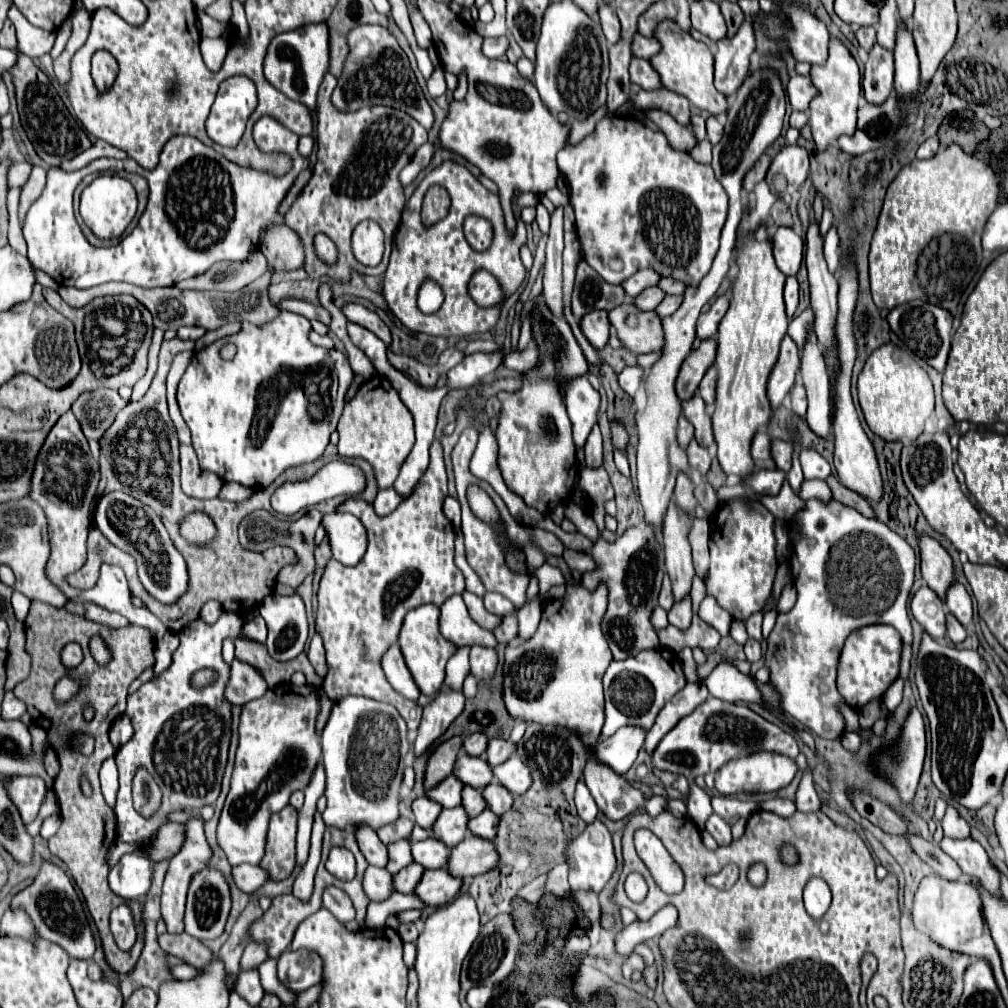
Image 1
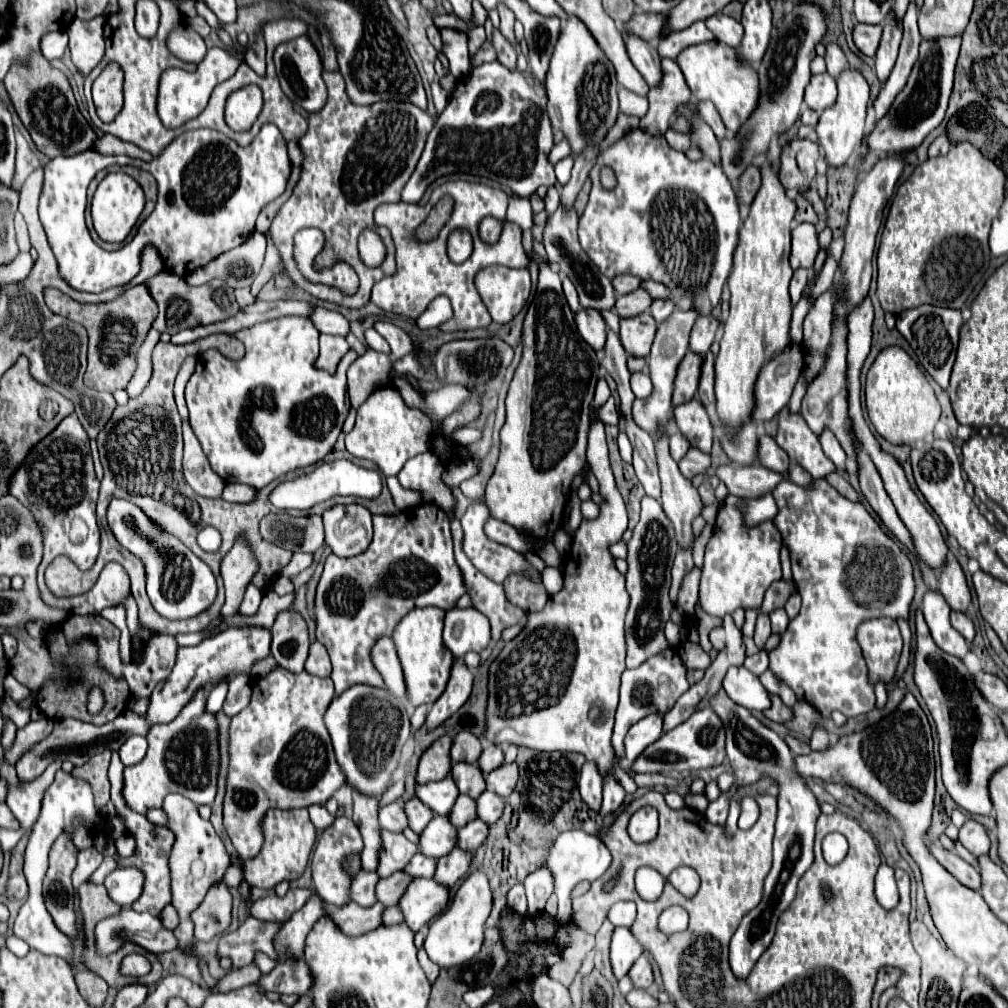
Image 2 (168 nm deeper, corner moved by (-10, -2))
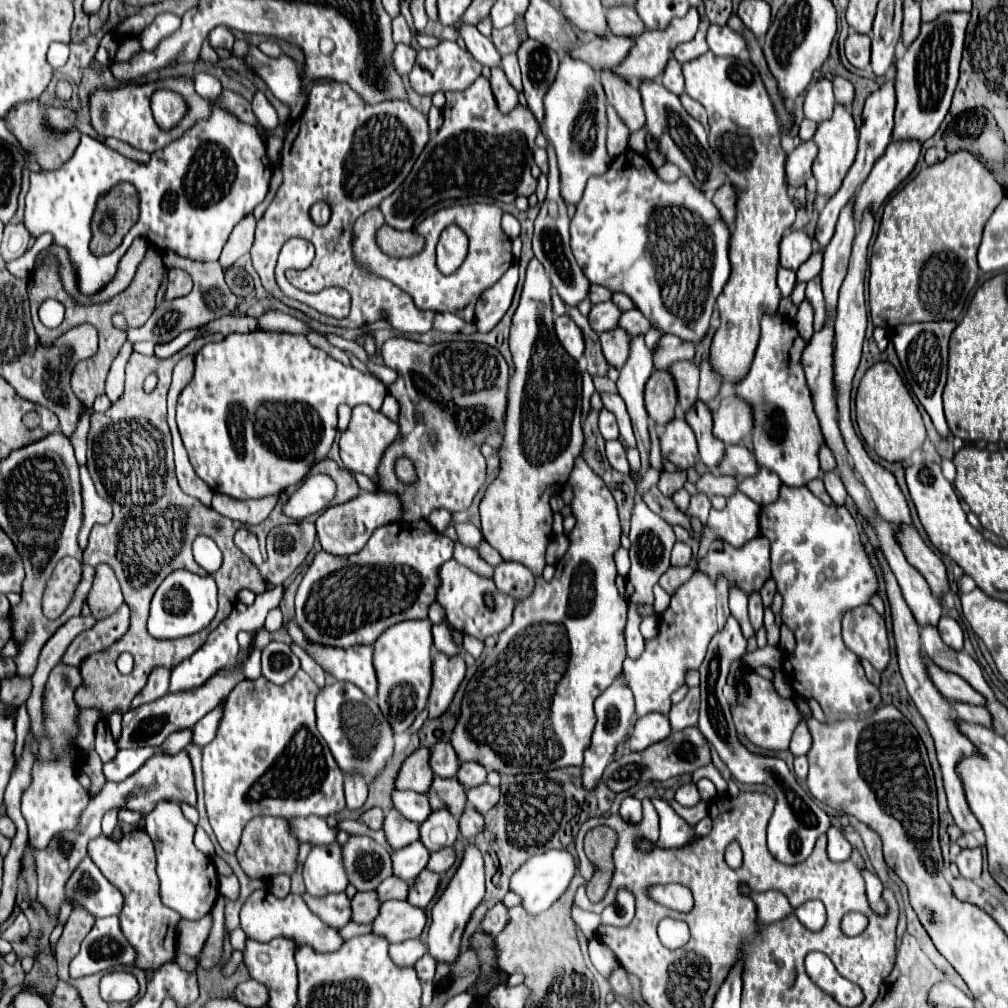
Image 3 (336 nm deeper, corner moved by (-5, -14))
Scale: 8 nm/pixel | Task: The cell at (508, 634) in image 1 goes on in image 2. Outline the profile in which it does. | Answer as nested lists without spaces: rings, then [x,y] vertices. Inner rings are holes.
[[[454,519],[450,523],[450,529],[452,529],[452,539],[454,539],[454,557],[456,557],[456,563],[462,571],[466,593],[472,599],[472,607],[490,619],[492,639],[500,641],[502,629],[520,623],[526,617],[526,613],[506,599],[502,585],[494,583],[484,573],[480,573],[472,565],[472,561],[464,555],[464,551],[462,551],[462,529],[460,529],[458,519]]]

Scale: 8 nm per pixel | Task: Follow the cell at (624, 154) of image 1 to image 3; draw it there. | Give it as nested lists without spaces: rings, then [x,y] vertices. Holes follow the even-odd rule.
[[[631,149],[621,153],[611,163],[609,171],[605,171],[605,175],[595,175],[593,179],[589,179],[587,189],[583,193],[583,199],[577,203],[577,213],[571,219],[571,249],[573,249],[573,255],[579,263],[579,267],[587,275],[587,279],[595,285],[607,287],[609,291],[621,291],[621,293],[629,295],[635,301],[637,309],[651,321],[653,327],[657,327],[665,333],[673,333],[673,335],[677,335],[685,341],[693,341],[693,343],[699,343],[705,337],[705,333],[709,329],[709,319],[711,319],[711,313],[713,313],[715,299],[723,291],[723,287],[729,279],[729,271],[731,271],[731,265],[729,265],[729,235],[731,235],[731,229],[727,227],[727,223],[721,223],[721,217],[717,215],[717,207],[713,207],[713,201],[707,199],[703,191],[697,191],[697,187],[693,187],[693,183],[689,183],[689,179],[685,179],[685,177],[679,177],[675,183],[663,181],[655,173],[651,163],[643,155],[639,155]]]

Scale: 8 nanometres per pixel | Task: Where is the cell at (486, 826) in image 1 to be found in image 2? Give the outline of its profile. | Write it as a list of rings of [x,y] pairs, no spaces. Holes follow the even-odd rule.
[[[480,819],[470,821],[462,829],[458,829],[456,847],[462,849],[462,851],[470,851],[470,853],[476,851],[486,841],[486,831],[488,831],[488,825],[482,823]]]

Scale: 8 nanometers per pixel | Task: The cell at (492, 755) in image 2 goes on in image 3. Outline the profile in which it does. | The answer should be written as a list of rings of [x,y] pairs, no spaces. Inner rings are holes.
[[[461,763],[461,769],[457,773],[457,779],[465,785],[465,789],[477,787],[477,785],[485,783],[487,771],[485,771],[485,767],[481,767],[477,763]]]

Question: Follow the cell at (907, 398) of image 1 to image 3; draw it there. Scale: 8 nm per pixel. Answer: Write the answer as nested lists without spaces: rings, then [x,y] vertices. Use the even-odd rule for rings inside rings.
[[[889,361],[875,363],[863,375],[855,397],[855,413],[857,413],[857,425],[861,437],[885,461],[909,459],[913,451],[921,449],[923,441],[927,439],[927,431],[919,407],[915,405],[901,375]]]

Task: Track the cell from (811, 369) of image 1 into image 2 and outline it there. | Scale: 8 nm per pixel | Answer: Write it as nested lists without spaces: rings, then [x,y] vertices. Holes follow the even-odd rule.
[[[824,431],[824,433],[820,435],[820,443],[822,443],[824,455],[836,465],[836,471],[844,473],[844,471],[846,471],[846,453],[844,453],[844,449],[840,447],[838,439],[834,439],[830,431]]]

